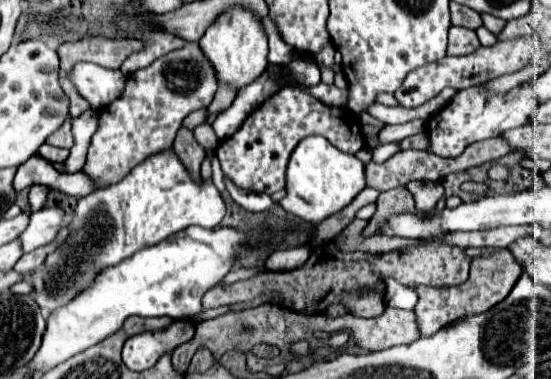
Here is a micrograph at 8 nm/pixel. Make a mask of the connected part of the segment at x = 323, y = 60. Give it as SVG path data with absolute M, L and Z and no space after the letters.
M325 47L325 49L317 55L317 65L319 65L319 67L329 67L329 69L337 71L337 65L335 65L335 59L333 59L333 53L335 53L333 47Z

